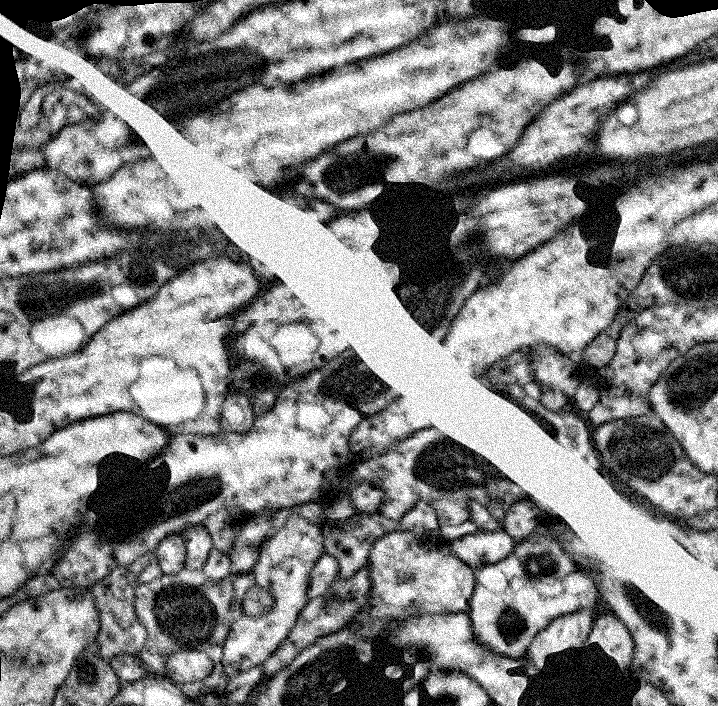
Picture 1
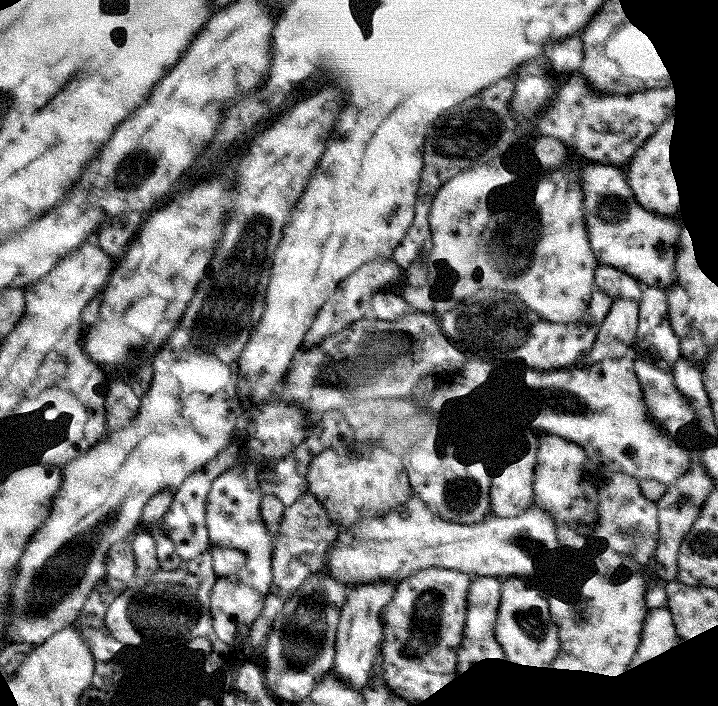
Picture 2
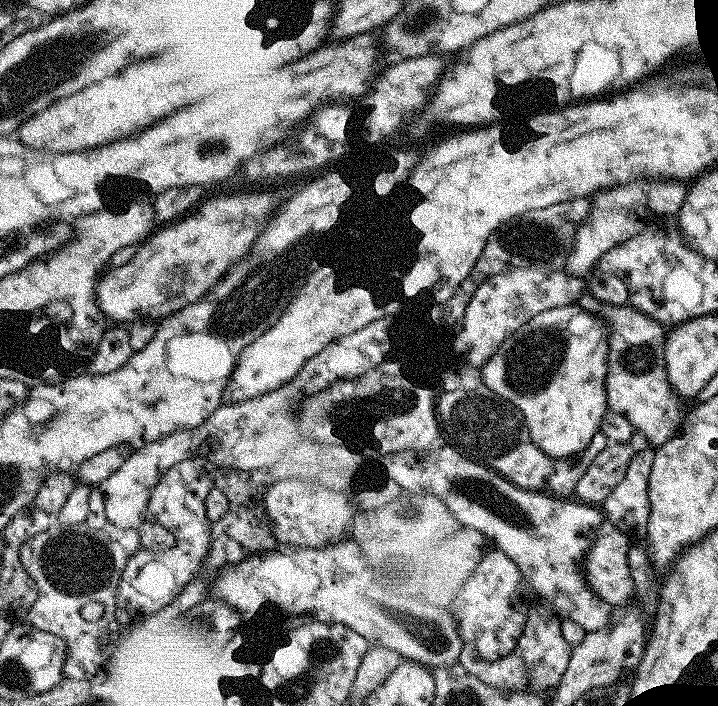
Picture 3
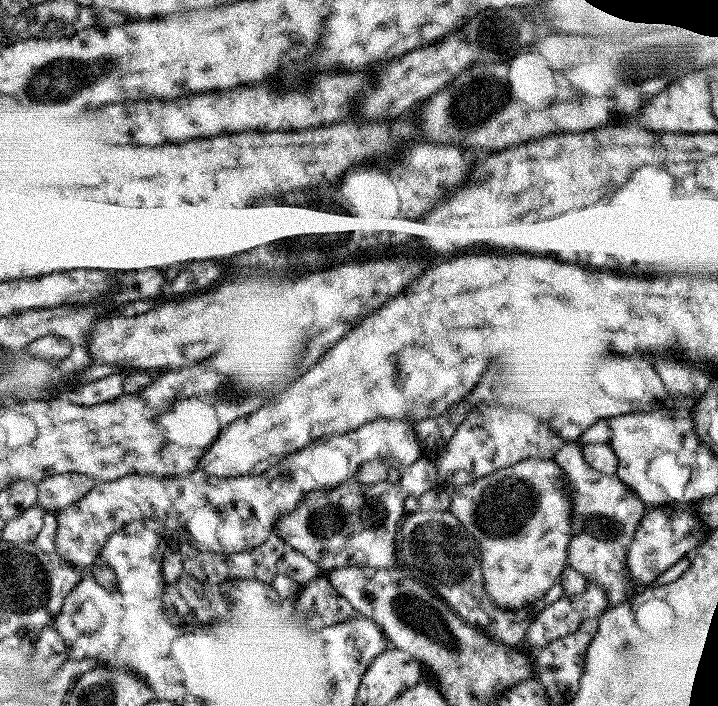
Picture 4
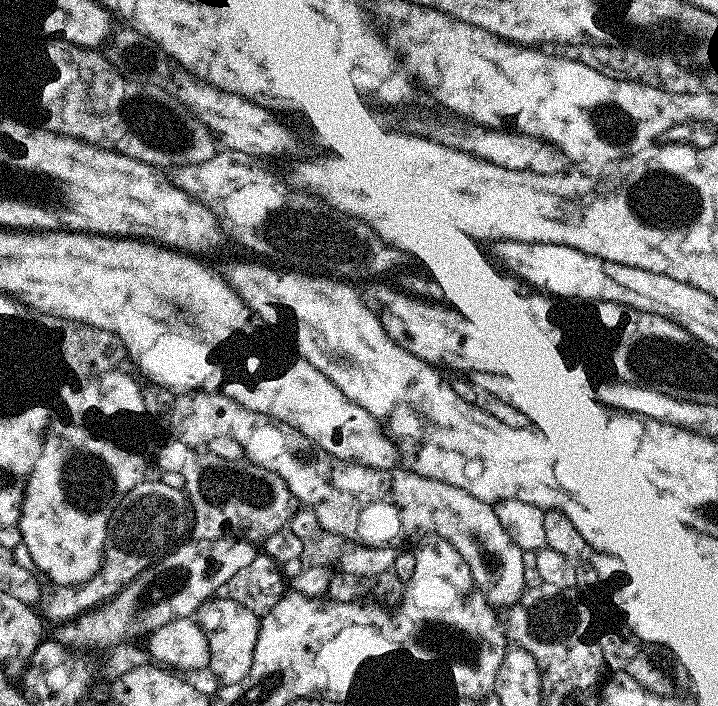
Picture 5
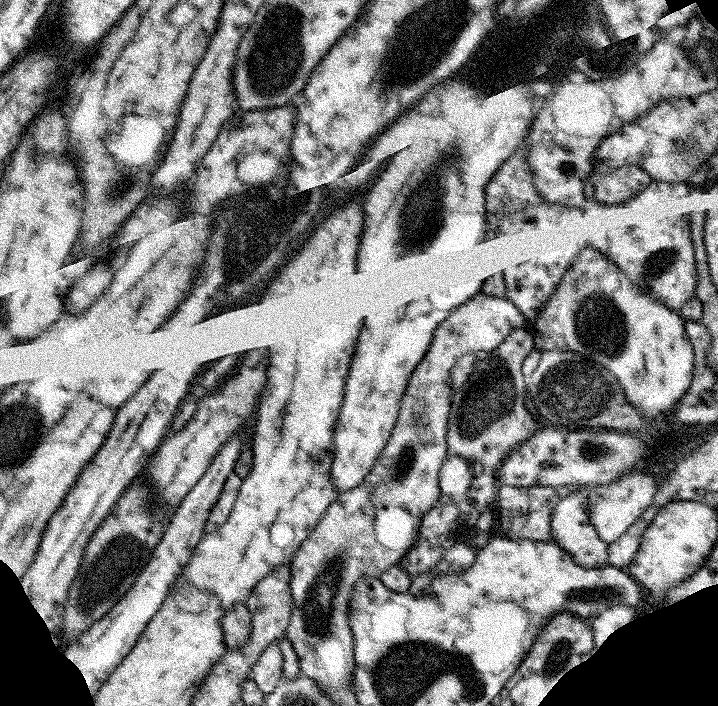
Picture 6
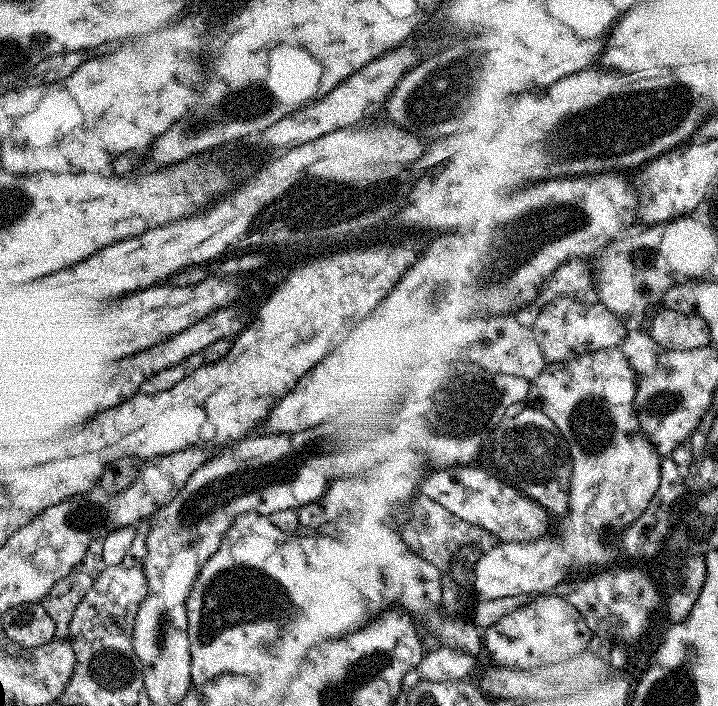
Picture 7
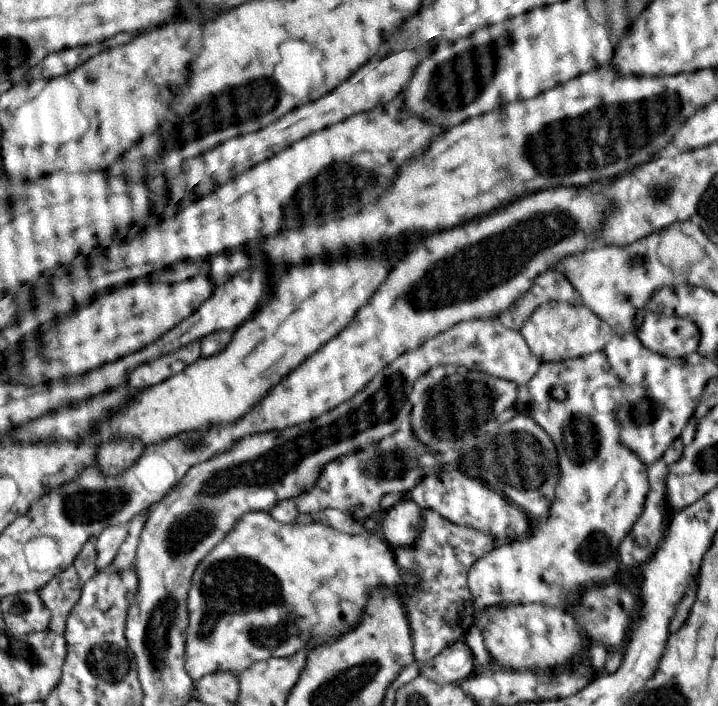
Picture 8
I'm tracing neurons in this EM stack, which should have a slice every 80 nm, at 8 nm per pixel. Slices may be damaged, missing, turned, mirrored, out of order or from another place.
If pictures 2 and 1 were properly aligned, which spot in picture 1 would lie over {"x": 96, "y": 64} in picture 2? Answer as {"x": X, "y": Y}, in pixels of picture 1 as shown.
{"x": 347, "y": 73}

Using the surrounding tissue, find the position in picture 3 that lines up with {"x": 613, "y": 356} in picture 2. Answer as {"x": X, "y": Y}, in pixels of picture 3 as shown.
{"x": 588, "y": 499}

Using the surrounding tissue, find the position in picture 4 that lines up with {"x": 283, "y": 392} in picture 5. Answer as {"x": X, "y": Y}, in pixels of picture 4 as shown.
{"x": 319, "y": 408}

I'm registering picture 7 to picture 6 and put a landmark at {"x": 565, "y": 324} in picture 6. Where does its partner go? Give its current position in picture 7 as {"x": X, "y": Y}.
{"x": 566, "y": 397}

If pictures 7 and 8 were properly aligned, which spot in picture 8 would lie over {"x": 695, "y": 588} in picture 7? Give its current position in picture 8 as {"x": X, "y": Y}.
{"x": 687, "y": 595}

